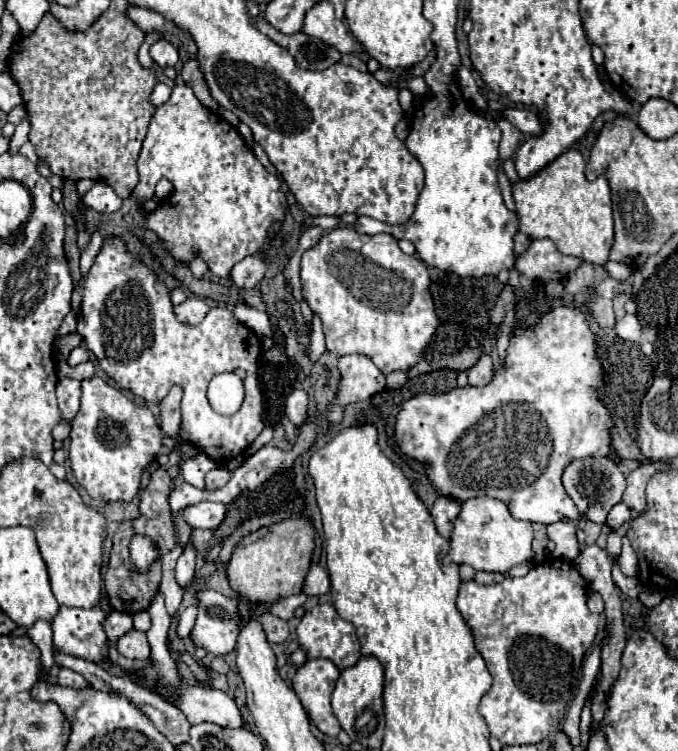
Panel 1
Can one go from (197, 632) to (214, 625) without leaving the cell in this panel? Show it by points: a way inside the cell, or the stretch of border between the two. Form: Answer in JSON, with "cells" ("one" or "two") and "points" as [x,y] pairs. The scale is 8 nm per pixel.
{"cells":"one","points":[[198,632]]}

